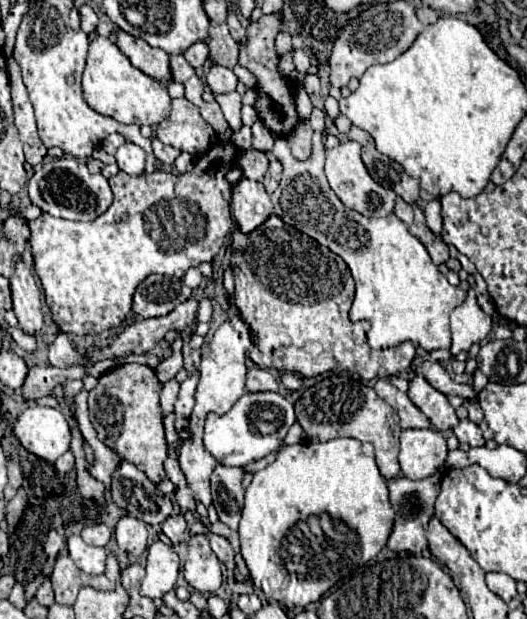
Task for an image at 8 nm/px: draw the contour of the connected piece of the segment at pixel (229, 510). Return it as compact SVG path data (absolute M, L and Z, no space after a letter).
M216 466L210 484L212 484L212 498L214 508L220 516L220 522L228 524L230 528L238 528L240 512L244 504L244 488L242 488L244 468L228 468L228 466Z

